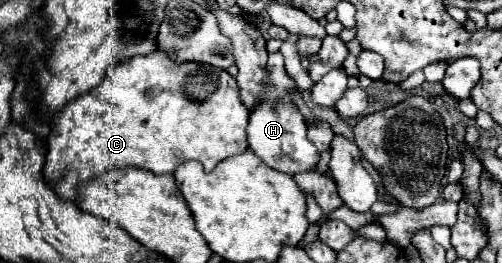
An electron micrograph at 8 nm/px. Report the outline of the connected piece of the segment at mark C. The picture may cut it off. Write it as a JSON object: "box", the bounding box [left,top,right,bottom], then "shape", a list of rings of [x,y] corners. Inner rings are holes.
{"box":[43,50,249,202],"shape":[[[161,50],[147,56],[133,56],[111,66],[99,86],[67,102],[63,112],[55,116],[47,142],[49,150],[43,174],[63,200],[75,202],[75,186],[79,182],[95,178],[111,168],[137,166],[155,174],[169,174],[187,160],[197,160],[203,164],[203,168],[215,168],[215,164],[221,160],[247,150],[247,120],[249,112],[243,108],[243,102],[239,100],[239,88],[235,88],[235,78],[227,70],[195,62],[175,64]]]}

